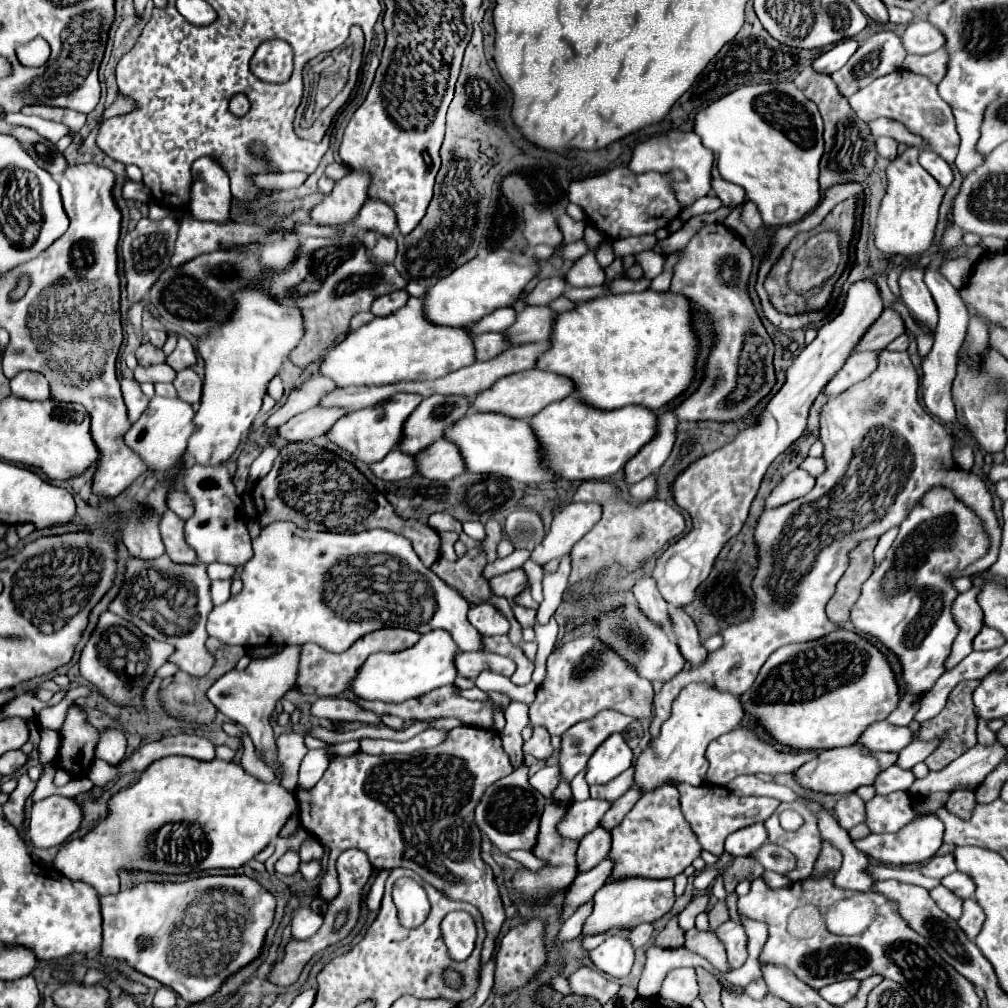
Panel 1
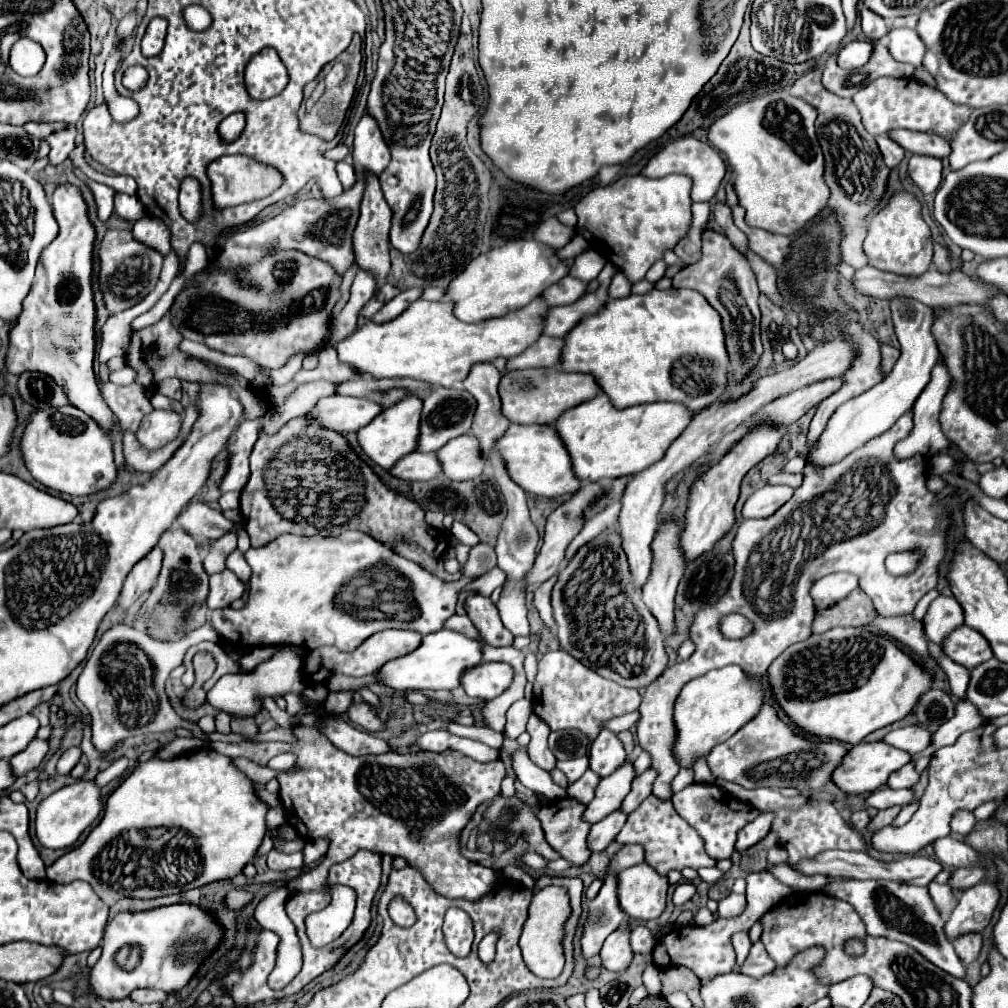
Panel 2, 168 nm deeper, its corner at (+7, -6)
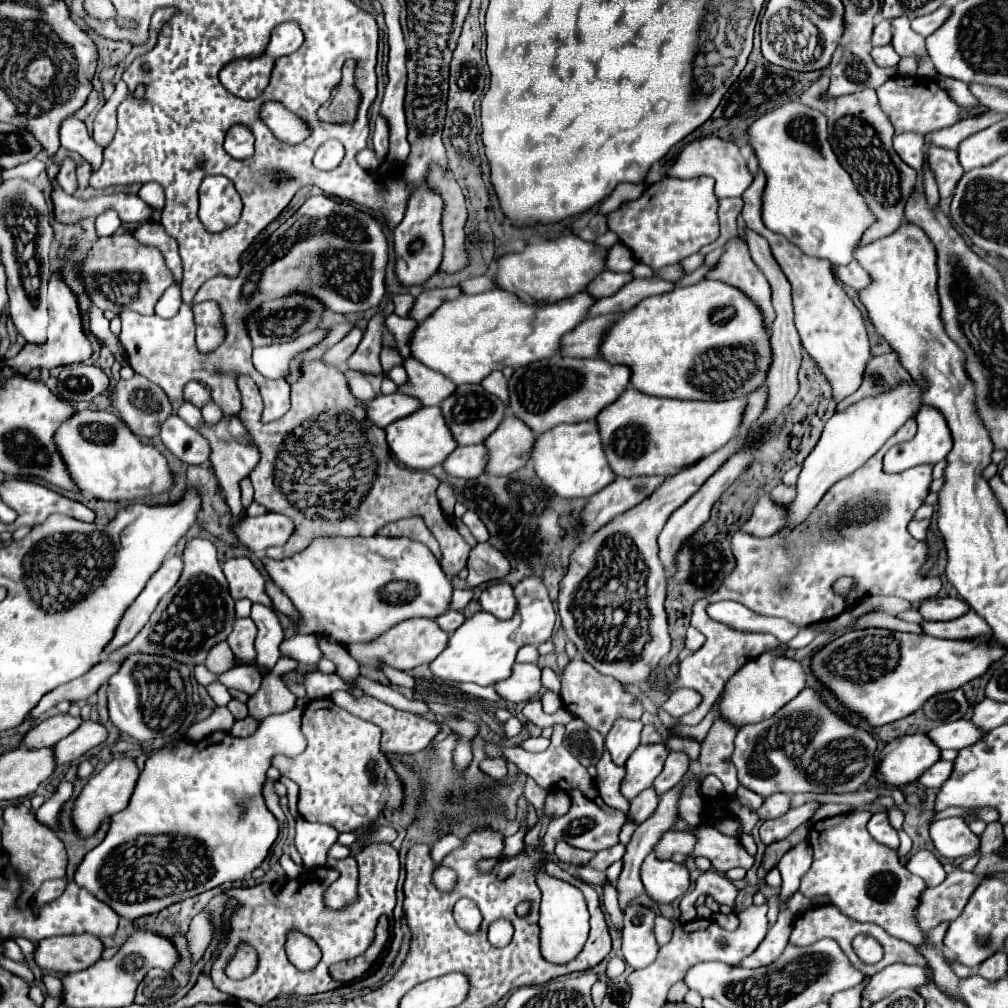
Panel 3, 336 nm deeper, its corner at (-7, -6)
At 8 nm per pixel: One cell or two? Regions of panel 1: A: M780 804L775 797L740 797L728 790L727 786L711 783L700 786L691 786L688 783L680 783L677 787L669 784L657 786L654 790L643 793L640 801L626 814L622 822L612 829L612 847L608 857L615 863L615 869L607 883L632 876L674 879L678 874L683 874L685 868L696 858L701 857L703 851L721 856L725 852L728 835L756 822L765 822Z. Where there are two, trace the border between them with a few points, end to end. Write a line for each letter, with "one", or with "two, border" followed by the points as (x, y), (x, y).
A: two, border (677, 787), (680, 809), (703, 850)

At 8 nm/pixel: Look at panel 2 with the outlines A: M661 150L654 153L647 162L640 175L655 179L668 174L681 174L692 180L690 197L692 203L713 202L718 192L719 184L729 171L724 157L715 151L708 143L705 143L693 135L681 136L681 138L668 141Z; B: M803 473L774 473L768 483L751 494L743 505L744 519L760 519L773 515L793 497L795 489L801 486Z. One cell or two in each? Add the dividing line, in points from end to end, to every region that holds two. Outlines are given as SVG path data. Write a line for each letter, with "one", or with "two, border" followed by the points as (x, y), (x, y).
A: one
B: two, border (768, 483), (790, 485), (794, 489)

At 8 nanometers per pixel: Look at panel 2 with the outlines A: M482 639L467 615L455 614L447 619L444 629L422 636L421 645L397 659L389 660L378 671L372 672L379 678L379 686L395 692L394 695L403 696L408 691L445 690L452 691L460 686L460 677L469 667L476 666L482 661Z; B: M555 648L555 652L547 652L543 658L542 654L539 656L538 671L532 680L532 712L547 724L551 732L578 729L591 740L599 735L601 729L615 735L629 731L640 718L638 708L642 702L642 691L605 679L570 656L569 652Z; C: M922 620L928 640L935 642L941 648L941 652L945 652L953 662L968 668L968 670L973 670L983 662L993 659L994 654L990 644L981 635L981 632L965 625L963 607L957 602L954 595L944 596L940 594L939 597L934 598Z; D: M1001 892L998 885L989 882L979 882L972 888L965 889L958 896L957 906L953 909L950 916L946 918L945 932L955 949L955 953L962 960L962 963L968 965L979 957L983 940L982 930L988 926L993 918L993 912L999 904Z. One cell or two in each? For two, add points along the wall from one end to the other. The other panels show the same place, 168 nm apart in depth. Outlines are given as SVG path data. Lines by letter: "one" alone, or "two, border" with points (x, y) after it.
A: two, border (444, 629), (448, 628), (459, 631), (475, 640), (481, 641)
B: two, border (637, 711), (633, 710), (609, 718), (601, 726), (602, 728)
C: two, border (964, 625), (961, 624), (956, 627), (945, 638), (942, 645), (945, 651)
D: two, border (981, 932), (974, 931), (960, 934), (952, 940)

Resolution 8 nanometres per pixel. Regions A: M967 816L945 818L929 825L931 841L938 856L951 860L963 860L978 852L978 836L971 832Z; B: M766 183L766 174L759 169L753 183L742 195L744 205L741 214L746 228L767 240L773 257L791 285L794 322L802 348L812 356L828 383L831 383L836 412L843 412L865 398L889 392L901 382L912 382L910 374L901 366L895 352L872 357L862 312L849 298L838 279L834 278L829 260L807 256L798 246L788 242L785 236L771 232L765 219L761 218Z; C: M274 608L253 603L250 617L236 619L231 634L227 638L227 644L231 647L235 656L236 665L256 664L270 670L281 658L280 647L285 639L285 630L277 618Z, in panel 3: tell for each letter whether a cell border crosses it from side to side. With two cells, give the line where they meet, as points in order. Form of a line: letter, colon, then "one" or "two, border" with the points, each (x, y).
A: one
B: two, border (872, 357), (864, 367), (862, 379), (858, 386), (836, 403)
C: two, border (250, 616), (250, 619), (257, 628), (253, 641), (255, 661)

